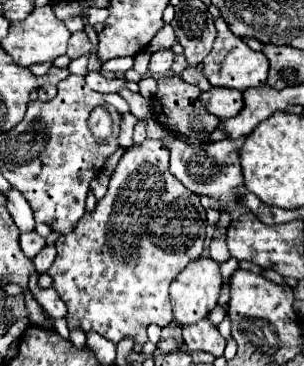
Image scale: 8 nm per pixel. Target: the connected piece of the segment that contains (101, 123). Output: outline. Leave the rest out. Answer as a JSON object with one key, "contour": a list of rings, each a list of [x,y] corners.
{"contour":[[[95,107],[91,111],[91,117],[89,117],[89,129],[91,133],[99,139],[99,141],[107,141],[111,137],[111,117],[109,117],[109,111],[105,107]]]}

